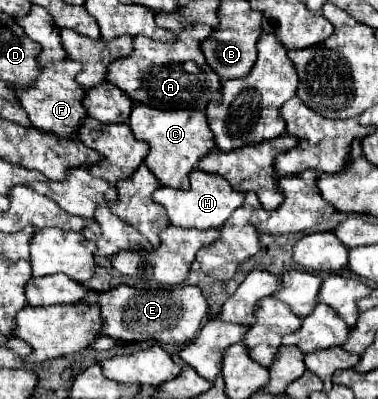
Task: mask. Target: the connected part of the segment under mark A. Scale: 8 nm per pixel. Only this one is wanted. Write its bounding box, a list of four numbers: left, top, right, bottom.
[108,24,222,110]

